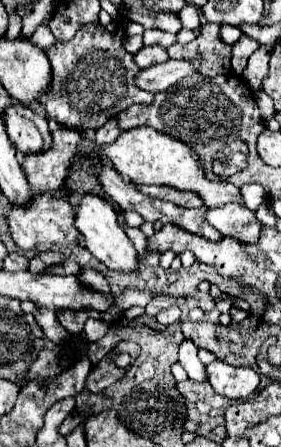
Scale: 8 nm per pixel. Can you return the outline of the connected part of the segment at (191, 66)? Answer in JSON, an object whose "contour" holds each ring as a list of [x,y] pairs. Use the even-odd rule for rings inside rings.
{"contour":[[[196,56],[194,60],[168,60],[164,64],[154,64],[146,70],[140,70],[136,76],[136,82],[140,88],[150,92],[164,92],[176,82],[184,80],[190,74],[196,74],[200,68],[202,56]]]}

